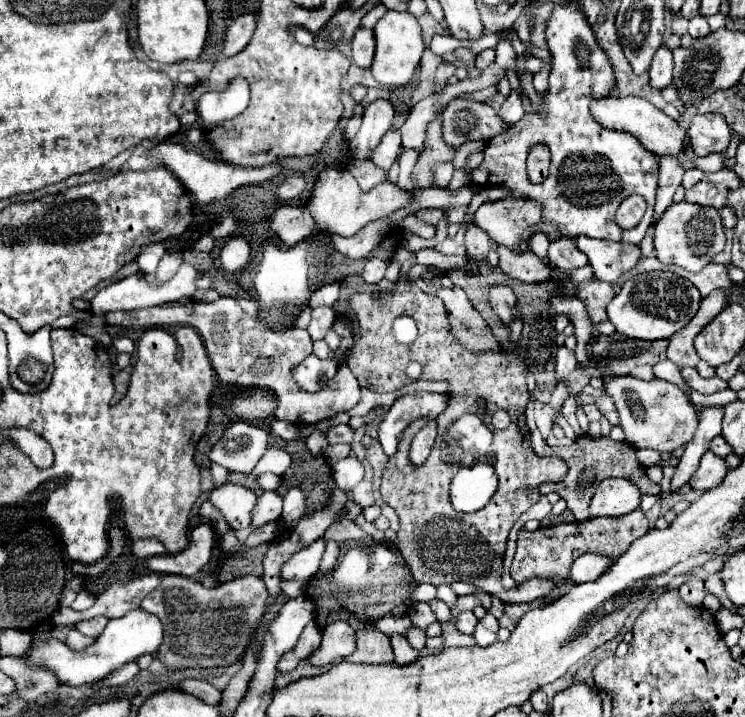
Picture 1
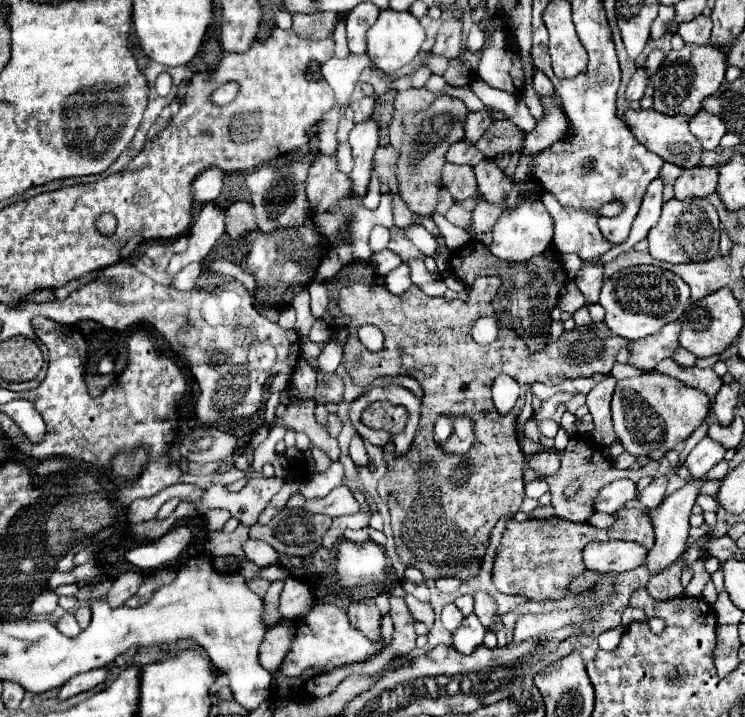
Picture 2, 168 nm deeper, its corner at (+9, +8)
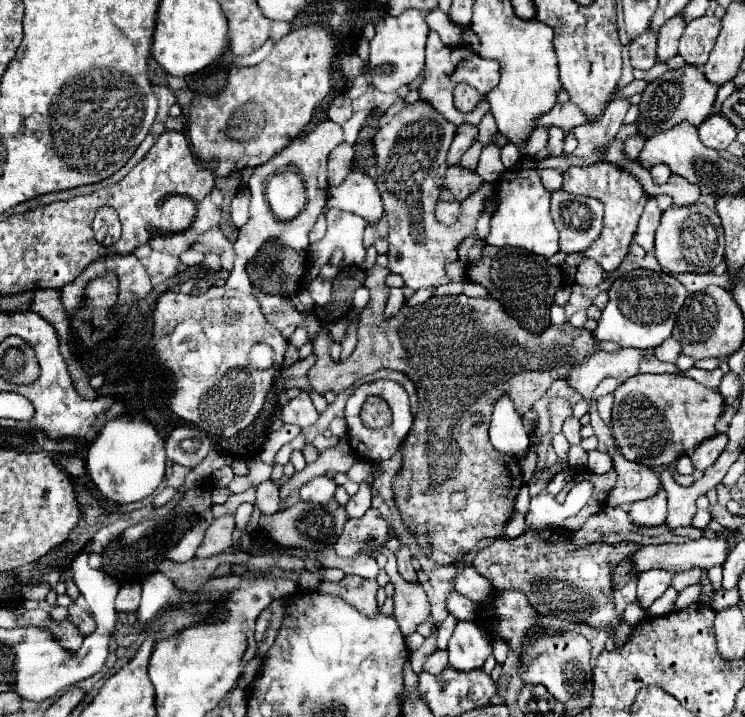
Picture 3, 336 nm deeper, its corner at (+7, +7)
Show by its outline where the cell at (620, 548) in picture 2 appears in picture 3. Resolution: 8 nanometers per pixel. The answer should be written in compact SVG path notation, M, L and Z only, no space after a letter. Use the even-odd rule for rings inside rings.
M700 539L684 545L664 543L664 545L644 545L634 555L630 555L632 565L636 565L638 573L648 569L668 569L668 571L684 571L684 569L710 569L714 565L722 565L726 561L726 543L722 539Z

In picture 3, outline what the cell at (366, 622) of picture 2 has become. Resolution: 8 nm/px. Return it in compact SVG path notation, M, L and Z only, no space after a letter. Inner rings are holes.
M344 575L338 583L322 581L316 591L324 595L342 597L346 603L350 603L354 609L358 609L366 617L374 617L378 613L378 603L376 603L378 583L364 579L360 575Z

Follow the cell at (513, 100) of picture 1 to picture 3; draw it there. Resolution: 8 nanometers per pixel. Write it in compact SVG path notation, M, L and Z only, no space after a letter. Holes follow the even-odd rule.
M460 125L458 133L452 141L452 147L448 151L448 163L450 165L458 165L460 157L464 151L468 151L468 147L478 139L478 127L476 125Z

